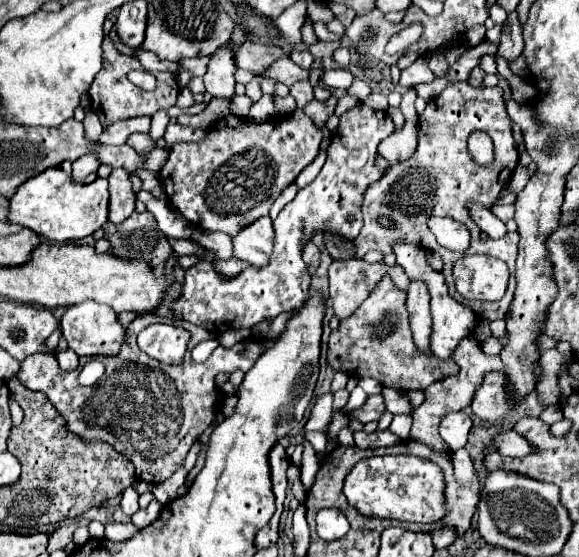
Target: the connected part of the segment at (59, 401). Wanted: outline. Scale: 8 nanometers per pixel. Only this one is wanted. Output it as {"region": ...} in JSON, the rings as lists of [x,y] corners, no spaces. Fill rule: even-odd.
{"region":[[[156,313],[138,315],[126,329],[126,339],[118,357],[94,357],[106,365],[106,373],[102,377],[102,385],[98,383],[98,389],[82,387],[78,383],[78,375],[89,360],[85,356],[79,357],[76,371],[64,375],[54,355],[30,355],[22,361],[18,379],[24,387],[42,391],[50,399],[50,403],[66,419],[68,431],[82,439],[102,439],[110,443],[116,451],[128,453],[138,479],[148,483],[162,483],[182,465],[194,439],[216,419],[214,413],[218,411],[218,389],[214,377],[220,371],[232,373],[236,367],[246,373],[262,355],[264,343],[260,339],[246,339],[236,343],[232,349],[216,347],[204,363],[194,363],[192,349],[196,343],[210,339],[212,333],[188,321],[176,321],[176,325],[190,331],[192,337],[182,363],[166,365],[146,357],[136,345],[136,335],[152,323],[166,323],[166,319]]]}

